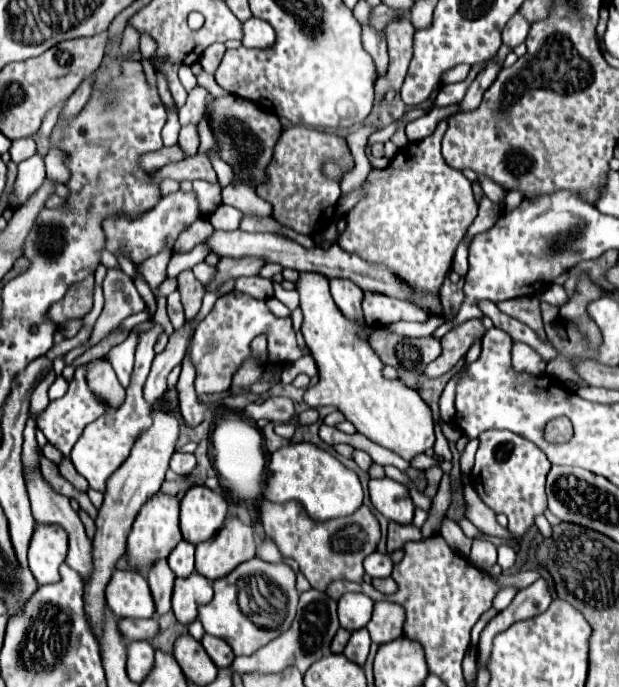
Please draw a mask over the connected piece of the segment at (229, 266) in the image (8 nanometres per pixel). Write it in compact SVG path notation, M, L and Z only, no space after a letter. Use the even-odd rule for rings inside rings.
M220 258L218 262L218 272L216 272L216 278L210 286L206 286L206 290L212 290L216 288L218 284L226 282L226 280L232 280L232 278L240 278L240 276L256 276L262 266L266 262L260 262L260 258Z

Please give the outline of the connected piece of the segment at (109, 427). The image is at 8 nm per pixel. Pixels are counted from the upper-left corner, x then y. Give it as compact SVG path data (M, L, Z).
M156 324L152 330L146 330L140 336L140 344L138 344L138 350L136 350L136 362L134 362L134 372L132 372L132 382L126 388L124 402L116 410L106 410L98 420L88 424L84 428L84 434L80 436L80 440L74 444L72 452L70 452L70 460L72 460L74 468L78 470L78 474L82 474L88 480L92 490L98 490L98 492L106 490L106 480L128 458L128 454L132 450L132 444L140 436L142 428L146 430L148 426L152 426L152 404L148 404L144 400L142 388L144 388L146 376L150 372L150 364L154 360L154 344L156 344L156 340L162 332L164 332L162 326Z

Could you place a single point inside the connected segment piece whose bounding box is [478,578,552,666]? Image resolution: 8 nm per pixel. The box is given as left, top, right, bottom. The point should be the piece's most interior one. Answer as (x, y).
(533, 599)

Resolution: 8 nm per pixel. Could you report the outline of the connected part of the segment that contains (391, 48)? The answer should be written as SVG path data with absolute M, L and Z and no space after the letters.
M394 18L384 28L386 42L388 42L388 54L390 54L390 68L384 78L376 80L376 100L384 98L386 90L392 88L400 92L402 82L408 72L408 64L412 60L412 34L414 26L410 24L410 18Z

